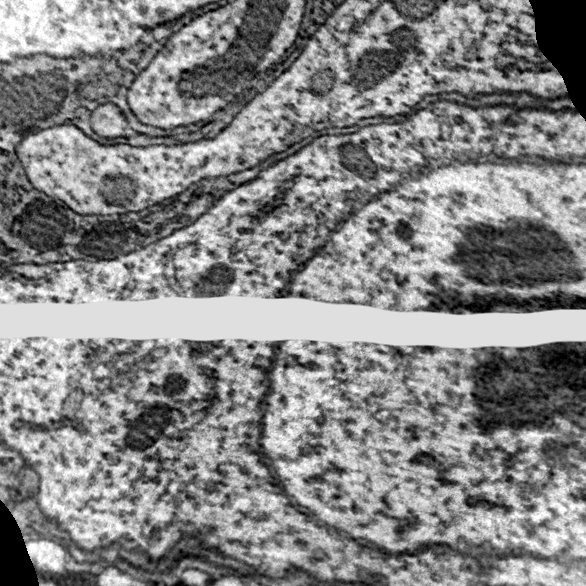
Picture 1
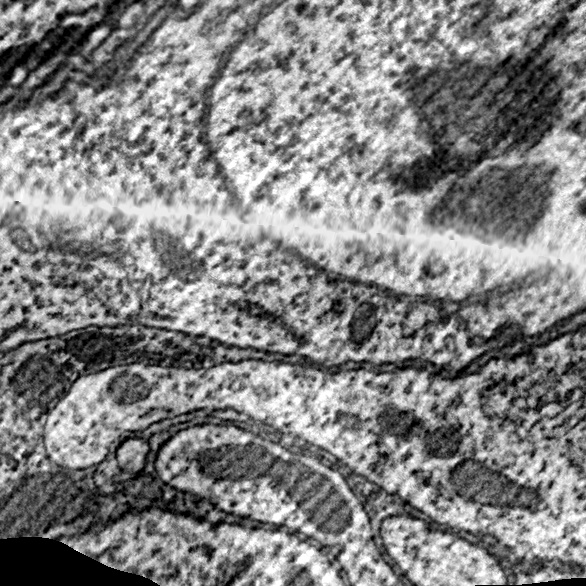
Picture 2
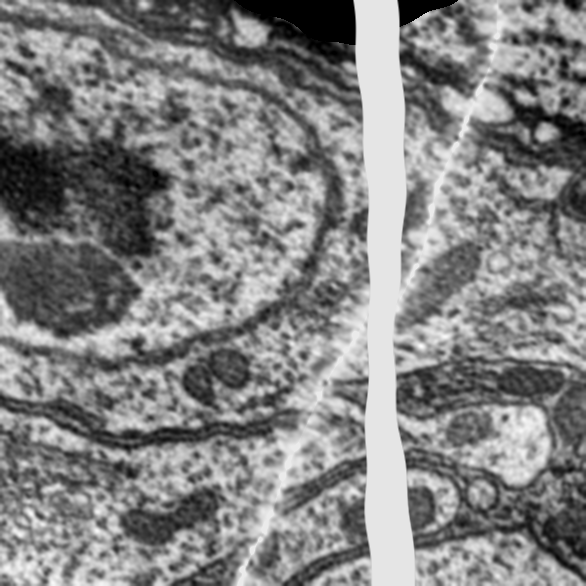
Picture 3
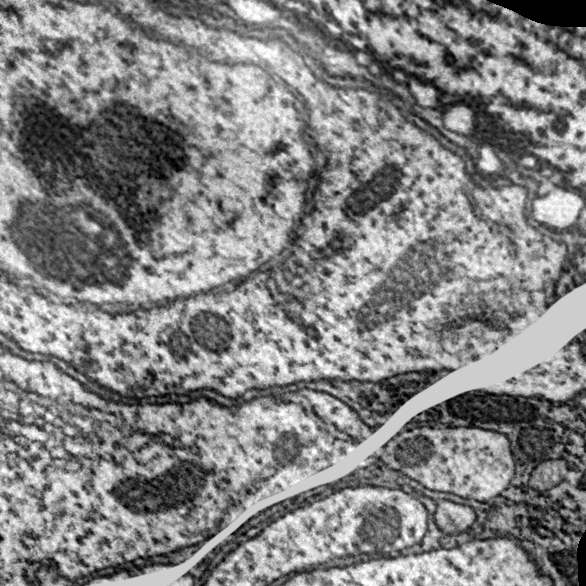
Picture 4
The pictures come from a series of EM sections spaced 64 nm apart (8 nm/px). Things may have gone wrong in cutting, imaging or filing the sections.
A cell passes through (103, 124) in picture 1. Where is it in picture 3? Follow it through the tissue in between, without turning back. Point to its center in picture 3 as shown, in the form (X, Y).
(479, 493)

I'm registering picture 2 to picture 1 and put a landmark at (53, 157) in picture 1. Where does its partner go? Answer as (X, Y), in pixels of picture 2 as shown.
(74, 442)

